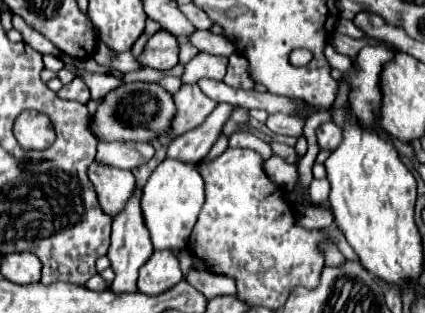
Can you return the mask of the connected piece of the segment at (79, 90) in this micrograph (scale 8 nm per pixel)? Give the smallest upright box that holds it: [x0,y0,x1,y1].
[58,77,90,103]

